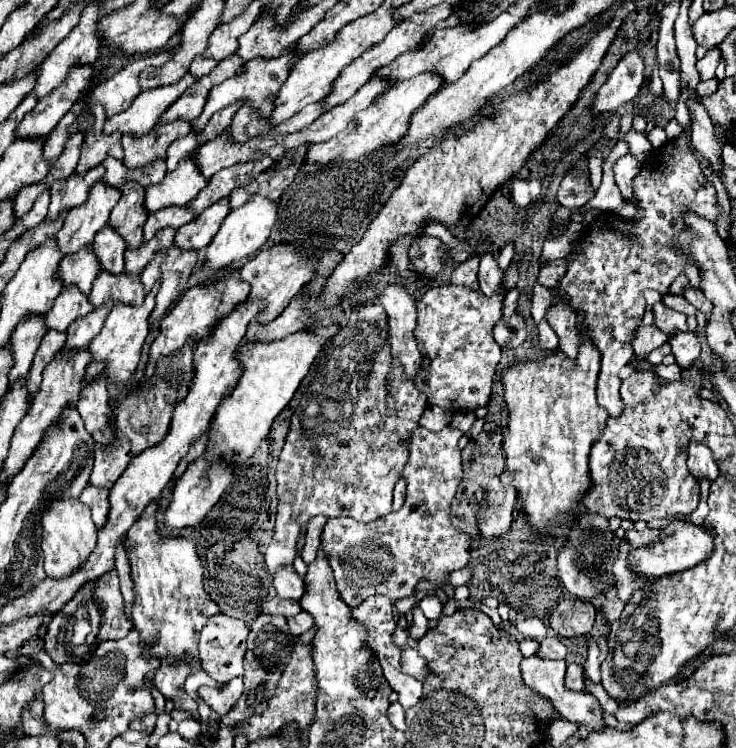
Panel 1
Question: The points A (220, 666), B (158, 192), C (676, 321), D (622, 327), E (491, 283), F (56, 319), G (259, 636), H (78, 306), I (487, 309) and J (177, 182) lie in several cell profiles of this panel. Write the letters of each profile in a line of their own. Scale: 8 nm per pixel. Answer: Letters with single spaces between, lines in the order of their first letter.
A
B J
C
D
E
F H
G
I

